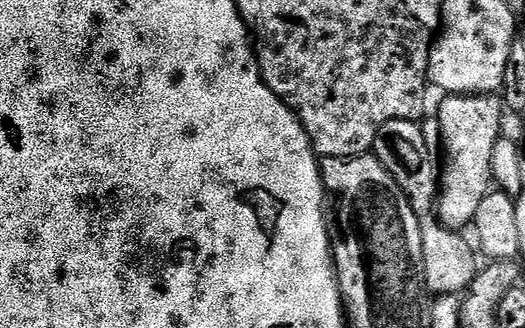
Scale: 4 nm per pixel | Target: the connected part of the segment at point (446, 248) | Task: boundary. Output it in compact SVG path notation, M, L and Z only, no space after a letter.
M395 120L394 122L386 122L382 126L379 134L375 138L375 146L373 155L379 158L379 161L386 166L386 170L398 182L398 186L406 194L407 200L411 202L414 216L418 219L419 230L422 233L423 248L423 265L426 271L426 284L431 295L454 296L467 292L470 282L474 282L478 271L478 263L476 264L476 256L478 252L475 247L455 228L447 228L440 221L438 215L438 199L439 199L439 181L440 172L432 156L434 156L431 148L426 146L424 131L417 121L413 120Z

